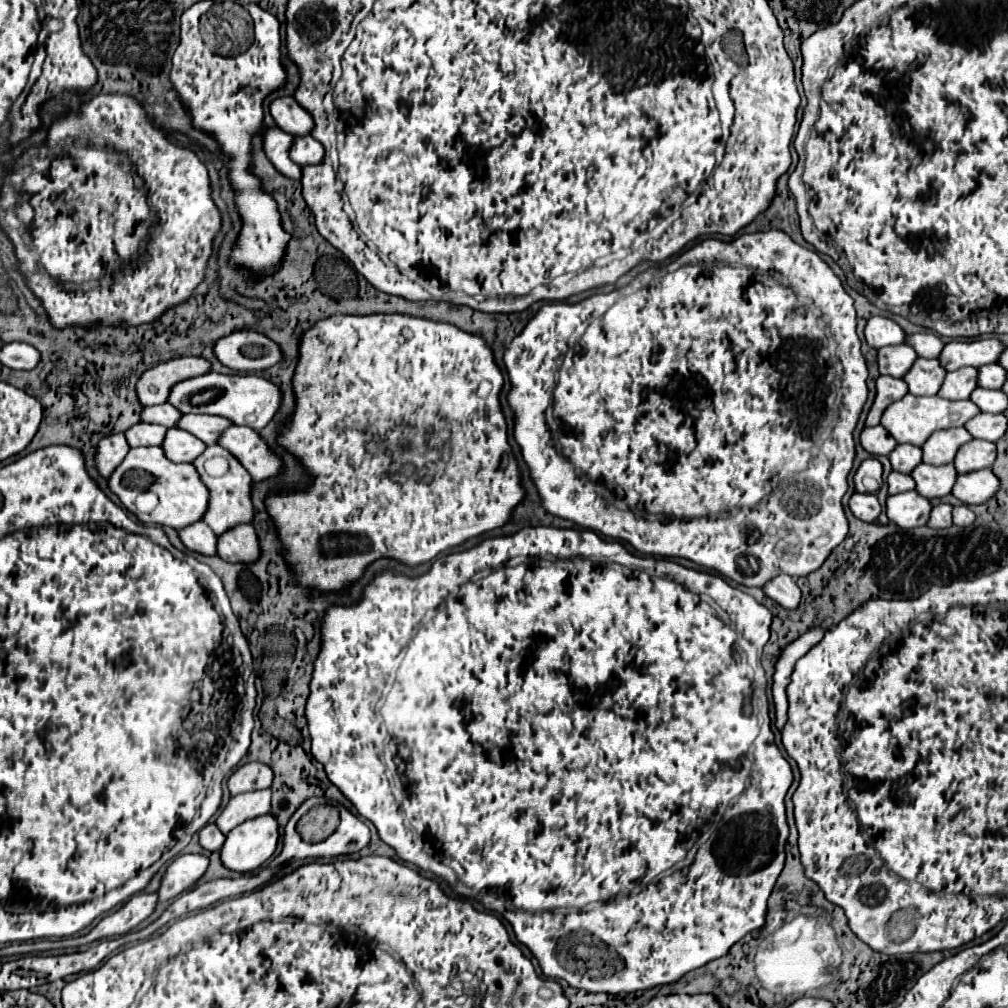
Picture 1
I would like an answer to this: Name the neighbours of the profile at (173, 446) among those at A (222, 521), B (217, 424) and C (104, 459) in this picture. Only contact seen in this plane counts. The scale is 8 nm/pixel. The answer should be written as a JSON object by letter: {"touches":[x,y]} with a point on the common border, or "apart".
{"A":{"touches":[200,454]},"B":{"touches":[192,434]},"C":"apart"}

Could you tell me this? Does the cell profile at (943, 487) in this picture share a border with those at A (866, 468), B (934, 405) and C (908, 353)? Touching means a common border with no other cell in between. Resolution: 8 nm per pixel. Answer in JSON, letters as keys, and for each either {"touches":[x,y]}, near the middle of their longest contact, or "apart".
{"A":"apart","B":"apart","C":"apart"}

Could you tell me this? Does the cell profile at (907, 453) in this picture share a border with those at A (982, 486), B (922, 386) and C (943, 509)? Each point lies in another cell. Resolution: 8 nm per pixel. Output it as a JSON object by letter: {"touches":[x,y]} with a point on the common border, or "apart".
{"A":"apart","B":"apart","C":"apart"}

